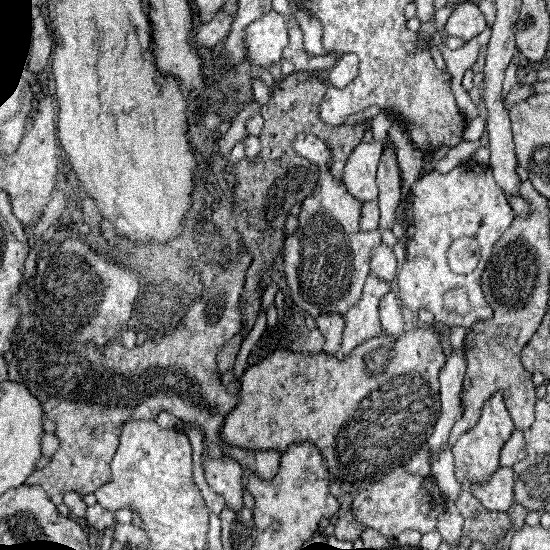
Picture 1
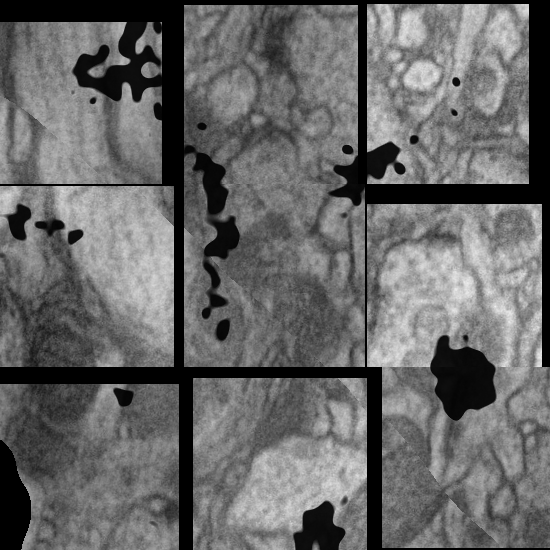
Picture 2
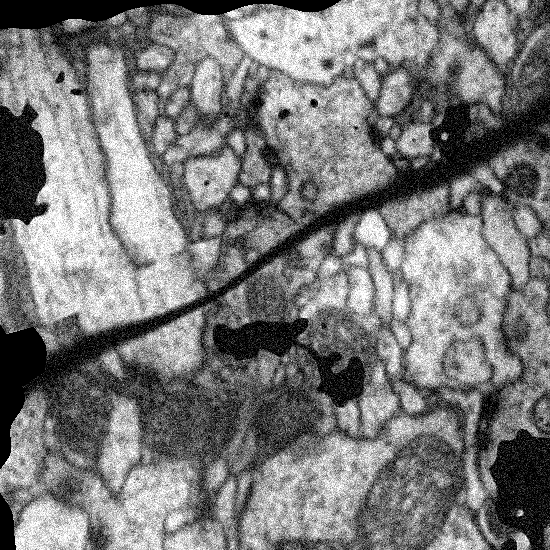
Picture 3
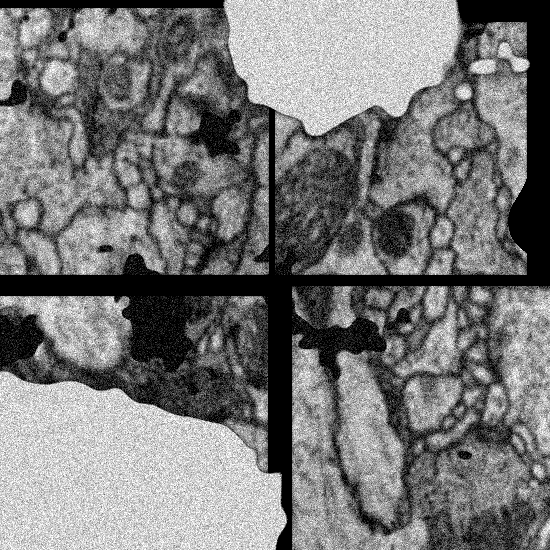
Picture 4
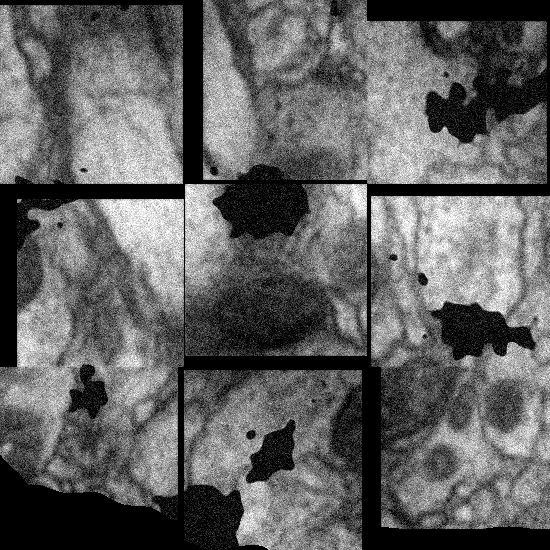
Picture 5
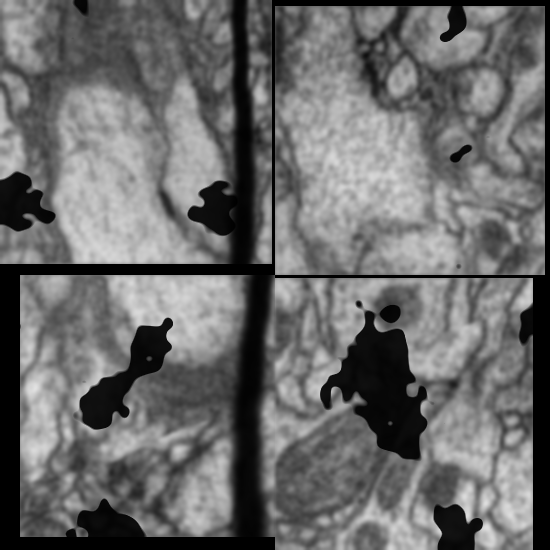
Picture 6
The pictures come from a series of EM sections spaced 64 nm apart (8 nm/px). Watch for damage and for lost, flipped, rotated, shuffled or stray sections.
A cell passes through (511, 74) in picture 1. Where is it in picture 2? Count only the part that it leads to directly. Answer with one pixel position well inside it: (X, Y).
(445, 168)

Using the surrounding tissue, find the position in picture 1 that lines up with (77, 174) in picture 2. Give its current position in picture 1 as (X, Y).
(98, 84)

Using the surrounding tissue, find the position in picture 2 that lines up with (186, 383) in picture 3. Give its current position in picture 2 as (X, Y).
(169, 355)

